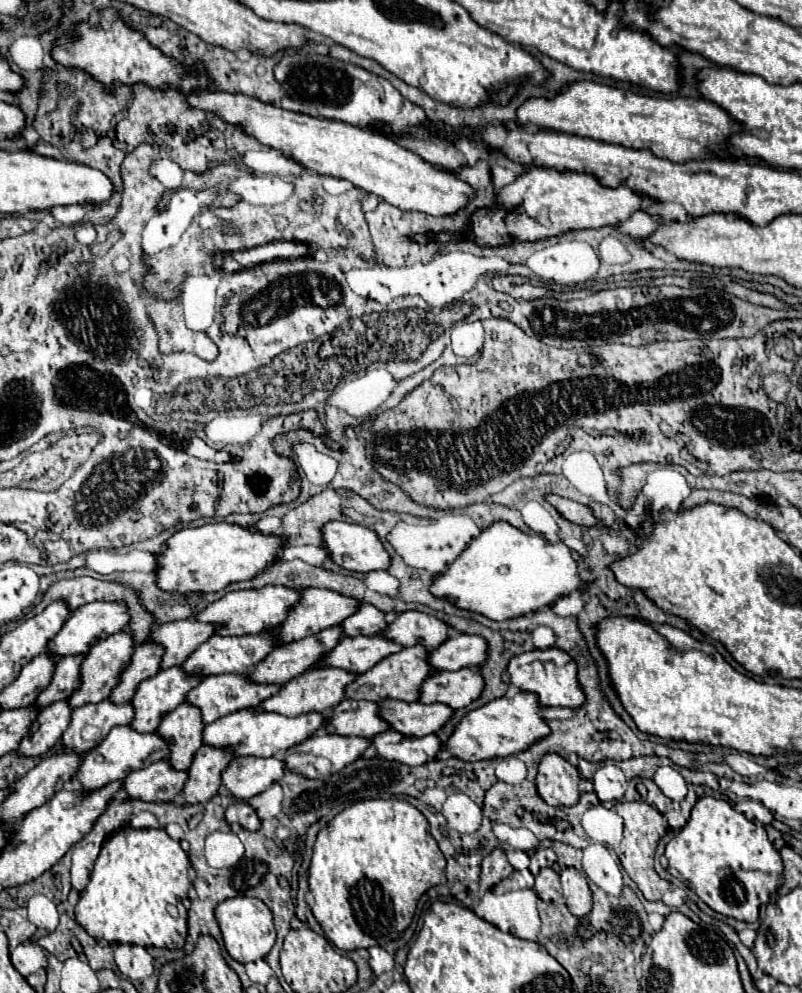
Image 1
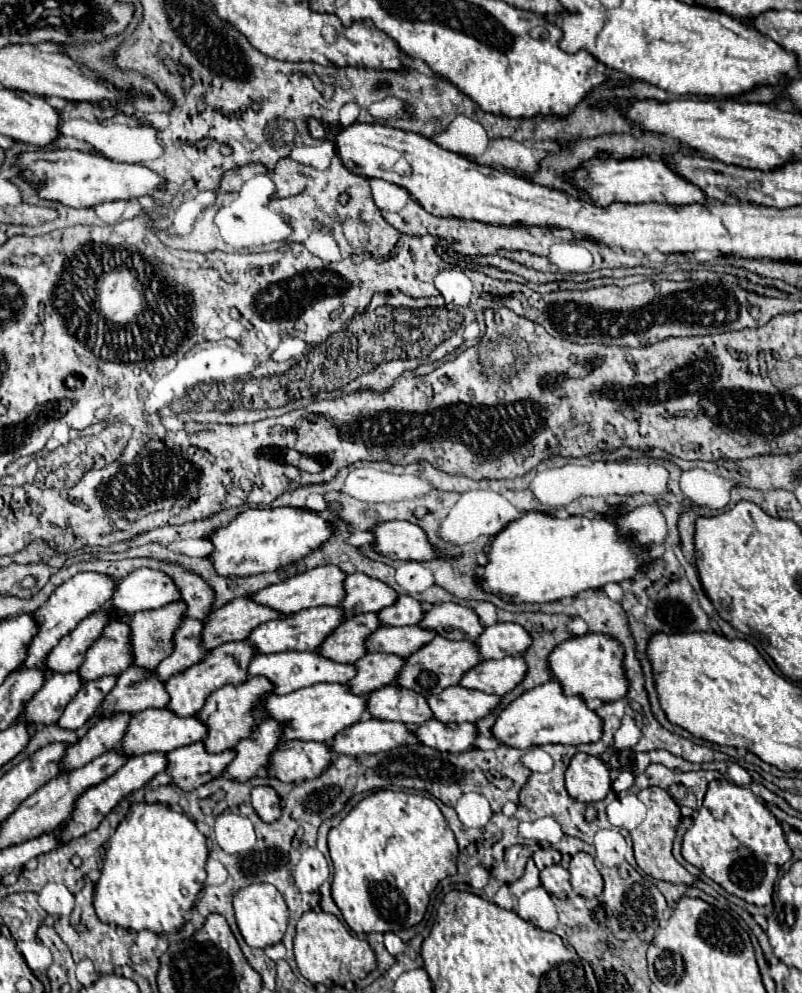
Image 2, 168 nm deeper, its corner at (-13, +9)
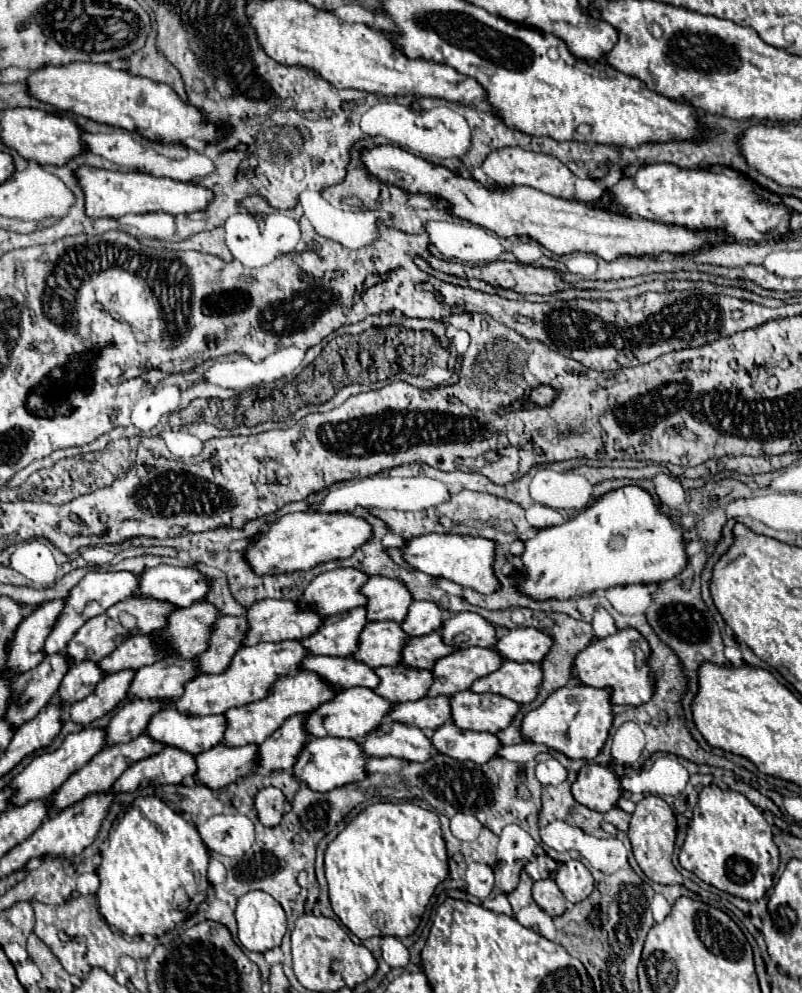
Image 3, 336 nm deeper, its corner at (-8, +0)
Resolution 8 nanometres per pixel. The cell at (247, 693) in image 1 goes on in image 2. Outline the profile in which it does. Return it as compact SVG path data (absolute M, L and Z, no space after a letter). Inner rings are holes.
M282 651L282 653L272 653L272 655L258 655L250 663L250 675L264 675L278 685L278 695L292 693L302 687L310 687L316 683L348 683L350 679L356 677L356 665L352 663L336 663L332 659L322 657L320 653L314 651Z

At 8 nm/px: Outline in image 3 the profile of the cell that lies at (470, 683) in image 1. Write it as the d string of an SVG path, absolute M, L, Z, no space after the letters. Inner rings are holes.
M505 660L499 670L479 678L473 682L471 690L481 694L481 692L491 692L505 696L517 704L527 704L533 702L537 696L539 684L541 684L541 666L539 664L517 664Z

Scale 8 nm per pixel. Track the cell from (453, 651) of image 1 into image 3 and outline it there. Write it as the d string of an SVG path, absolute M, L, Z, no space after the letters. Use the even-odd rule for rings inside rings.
M513 628L503 634L493 650L511 662L541 662L551 646L551 638L535 628Z

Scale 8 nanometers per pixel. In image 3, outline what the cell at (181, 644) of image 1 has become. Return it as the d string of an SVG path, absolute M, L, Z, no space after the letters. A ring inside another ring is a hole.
M261 600L247 608L247 632L243 646L253 646L259 642L283 642L283 640L301 640L317 632L321 626L321 616L313 610L299 610L297 602L291 600Z

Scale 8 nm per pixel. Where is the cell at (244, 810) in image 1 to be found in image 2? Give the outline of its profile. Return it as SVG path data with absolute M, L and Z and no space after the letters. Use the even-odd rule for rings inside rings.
M254 787L252 789L252 805L258 817L266 823L272 823L280 817L280 797L272 787Z

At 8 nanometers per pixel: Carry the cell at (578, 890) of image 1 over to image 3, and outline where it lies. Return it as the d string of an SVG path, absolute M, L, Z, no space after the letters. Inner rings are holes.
M579 860L561 864L555 882L569 902L583 902L593 892L593 876Z

